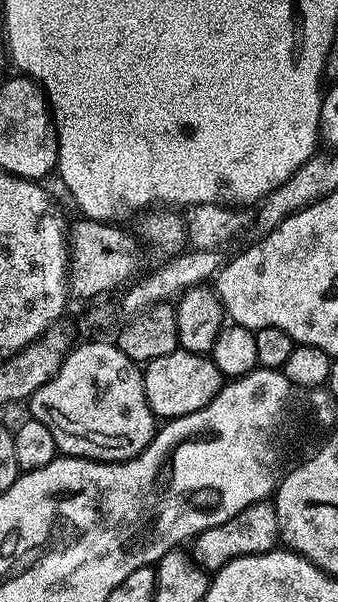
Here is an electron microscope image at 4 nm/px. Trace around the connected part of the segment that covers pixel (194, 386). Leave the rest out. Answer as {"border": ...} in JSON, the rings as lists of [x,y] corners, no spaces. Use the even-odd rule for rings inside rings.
{"border":[[[181,347],[170,354],[162,354],[162,358],[154,358],[143,365],[142,371],[146,402],[152,415],[157,418],[175,418],[202,410],[202,406],[210,403],[226,383],[225,376],[220,373],[211,355],[199,356]]]}

